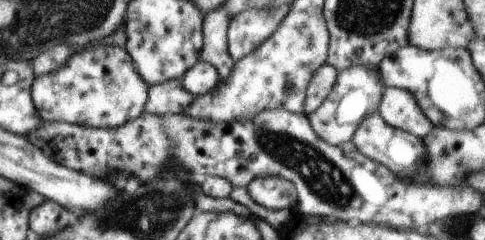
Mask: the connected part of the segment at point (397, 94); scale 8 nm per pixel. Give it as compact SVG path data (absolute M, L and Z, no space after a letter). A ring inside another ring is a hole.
M386 87L378 111L389 125L406 133L424 139L435 128L423 114L415 97L405 89Z

